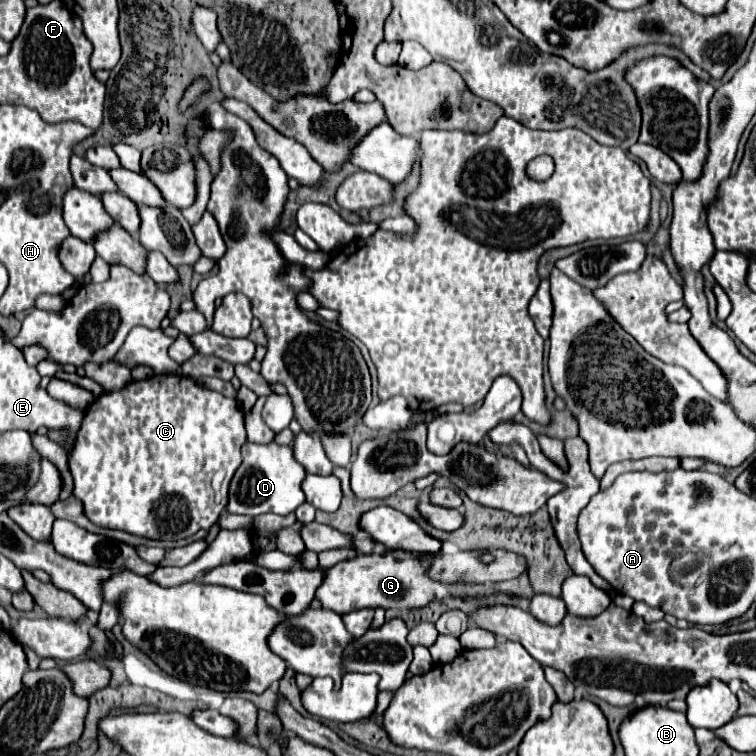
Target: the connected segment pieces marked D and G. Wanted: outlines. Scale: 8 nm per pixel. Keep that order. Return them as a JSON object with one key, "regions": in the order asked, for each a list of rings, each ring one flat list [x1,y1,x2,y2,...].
{"regions":[[[246,442,242,446,242,464,236,470,230,492,228,492,228,504,226,510,230,514,244,514,244,516,258,516,266,512,274,514,290,514,294,512,300,502,306,500,300,482,306,476,306,470,296,462,290,446,280,446,276,442,270,444,250,444]],[[358,554,352,560,338,562,324,570,324,582,316,590,316,600,326,610,346,614,358,608,416,608,436,600,434,582,424,574,426,564,416,560,396,562,392,556,380,554]]]}

